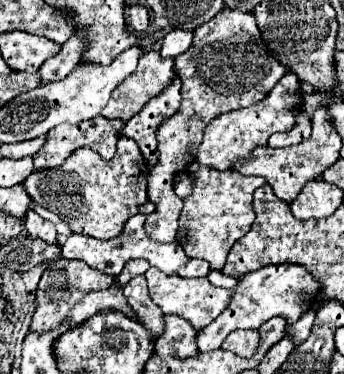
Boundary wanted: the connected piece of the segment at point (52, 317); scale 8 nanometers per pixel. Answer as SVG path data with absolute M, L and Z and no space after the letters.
M68 259L52 261L44 269L42 279L38 283L38 291L36 291L38 307L34 311L34 317L32 317L32 323L30 323L30 331L52 331L52 329L58 329L64 323L64 319L68 317L68 311L74 309L74 305L80 303L80 299L86 293L108 289L108 287L112 287L112 283L114 283L114 277L110 277L106 273L100 273L96 269L90 269L82 261L68 261Z

